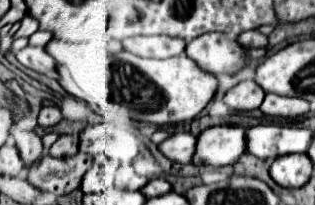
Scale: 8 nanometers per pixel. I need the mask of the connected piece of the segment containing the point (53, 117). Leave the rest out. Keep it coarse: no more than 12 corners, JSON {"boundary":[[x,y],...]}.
{"boundary":[[42,107],[38,125],[52,127],[62,119],[58,107]]}

